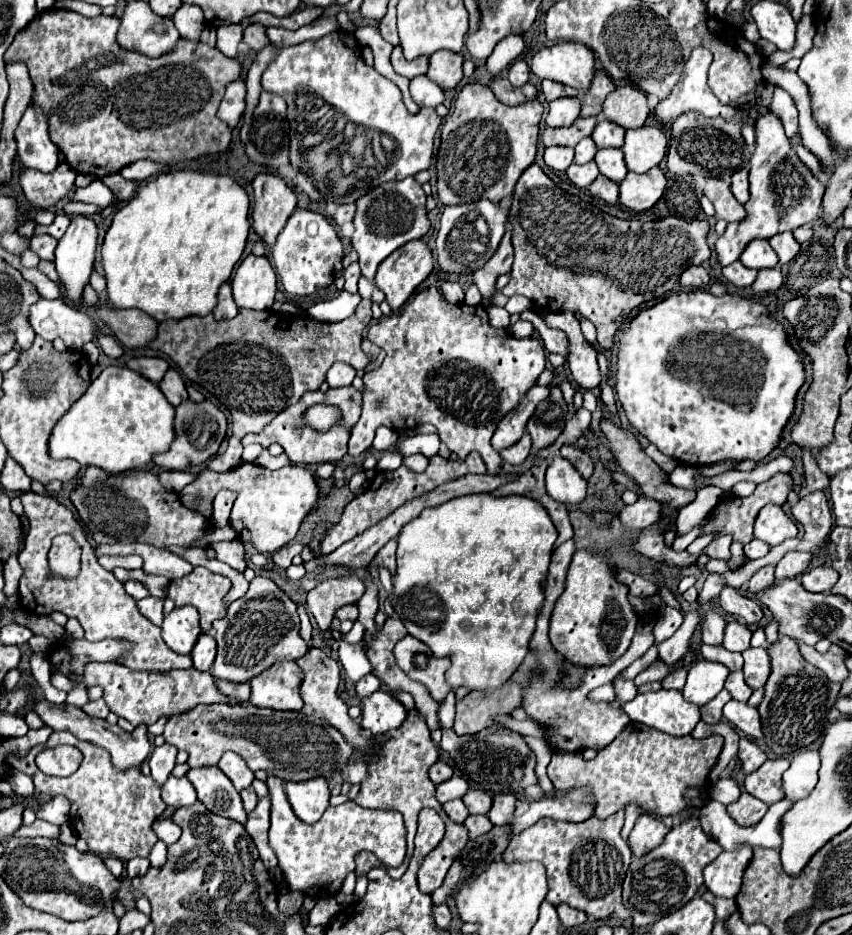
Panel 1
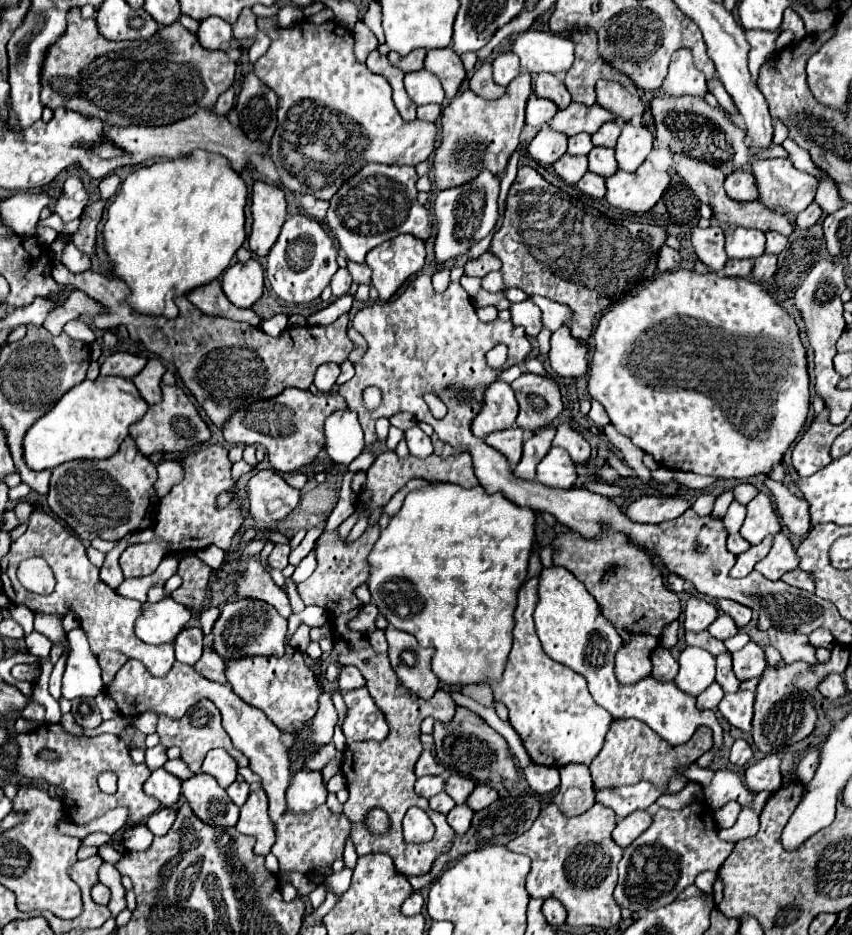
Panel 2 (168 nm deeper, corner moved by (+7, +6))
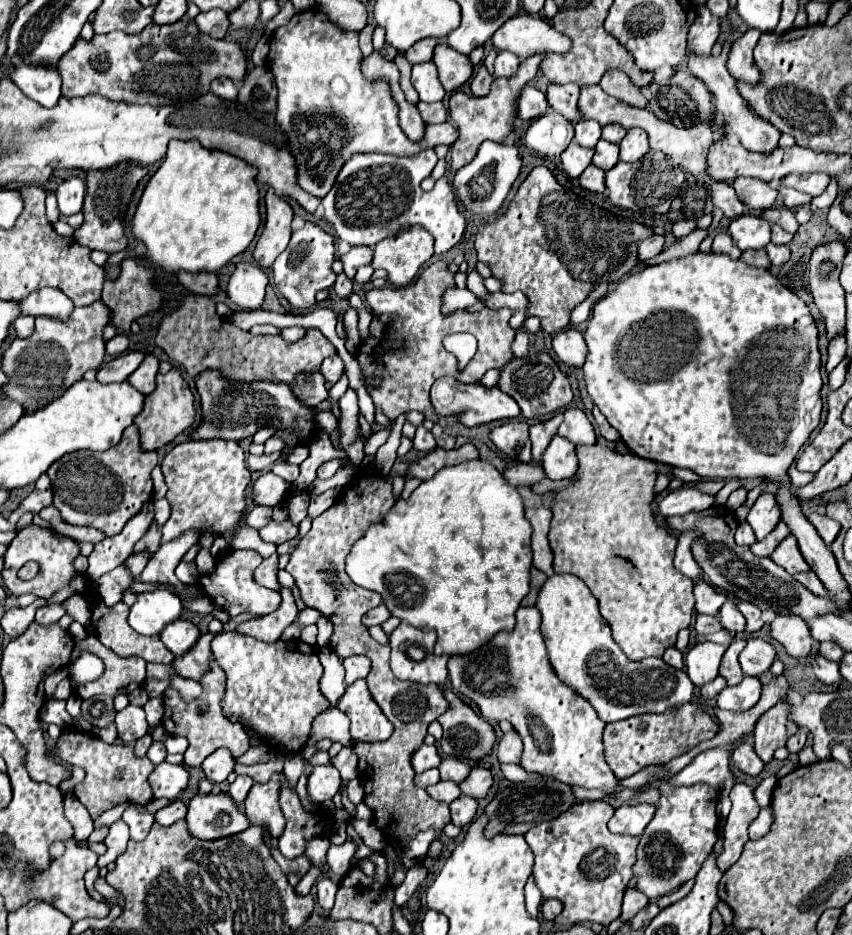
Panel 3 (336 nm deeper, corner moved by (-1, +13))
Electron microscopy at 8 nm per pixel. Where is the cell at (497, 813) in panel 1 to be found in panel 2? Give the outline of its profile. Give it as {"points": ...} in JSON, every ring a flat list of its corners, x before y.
{"points":[[479,783,479,785,475,785,473,793,469,795,467,805,469,805,473,811,479,811,479,809,483,809,483,807,489,807,489,803,497,801,497,797,499,797,499,795,497,795,497,791,495,791,491,785]]}

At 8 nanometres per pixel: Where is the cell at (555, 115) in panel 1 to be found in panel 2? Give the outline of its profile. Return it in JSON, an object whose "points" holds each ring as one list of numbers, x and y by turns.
{"points":[[531,95,527,101,527,109,525,109,526,124,520,136,521,142,532,140,541,129,541,125,545,125,549,119,553,119,555,113,557,113,557,107,549,99]]}

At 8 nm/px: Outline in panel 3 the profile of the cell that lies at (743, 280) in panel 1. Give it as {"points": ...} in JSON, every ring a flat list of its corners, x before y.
{"points":[[761,248,761,250,745,250,741,254,741,258,745,264,749,266,757,266,757,268,769,268,769,258,767,258,767,252]]}

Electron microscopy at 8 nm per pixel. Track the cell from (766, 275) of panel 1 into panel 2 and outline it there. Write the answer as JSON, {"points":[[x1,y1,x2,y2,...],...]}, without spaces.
{"points":[[761,255,755,259,755,267,753,267,753,273,751,277,755,281,765,281,769,279,773,273,777,271,777,255]]}

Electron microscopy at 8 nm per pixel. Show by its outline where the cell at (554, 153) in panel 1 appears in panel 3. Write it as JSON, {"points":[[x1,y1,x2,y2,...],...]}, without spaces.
{"points":[[547,112,545,116,537,118,527,134,525,134,525,144,527,148,535,150,537,154,543,156,559,156,573,140,573,124,569,120,563,120,561,116]]}

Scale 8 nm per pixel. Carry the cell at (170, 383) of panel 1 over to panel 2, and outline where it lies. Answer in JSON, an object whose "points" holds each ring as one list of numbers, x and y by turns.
{"points":[[149,359,145,369,141,373,137,373,131,381,135,383,135,387,141,391,141,397,151,405,151,403,159,403,161,401,161,375,165,373,165,367,161,365,159,359]]}

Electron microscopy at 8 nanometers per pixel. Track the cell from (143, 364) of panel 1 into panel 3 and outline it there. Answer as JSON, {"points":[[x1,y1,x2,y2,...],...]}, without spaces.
{"points":[[139,350,123,352,121,356,115,356,103,368,99,368,97,380,105,382,105,384,109,384,109,382,123,382,123,380,127,380,139,368,143,358,145,358,145,354,139,352]]}

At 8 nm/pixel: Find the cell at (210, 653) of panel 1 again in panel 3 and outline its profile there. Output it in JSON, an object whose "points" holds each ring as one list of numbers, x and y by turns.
{"points":[[175,620,161,632,161,640,175,656,183,656,185,652,189,652,189,648,197,644,199,636,199,628,189,620]]}

